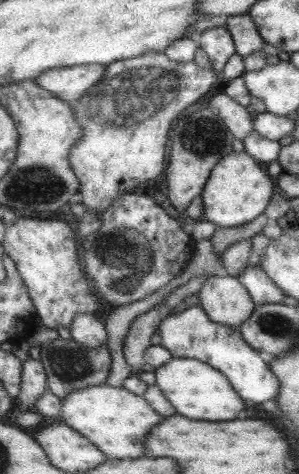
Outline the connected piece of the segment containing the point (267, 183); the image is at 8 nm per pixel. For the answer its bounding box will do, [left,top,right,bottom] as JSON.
[201,151,278,227]

